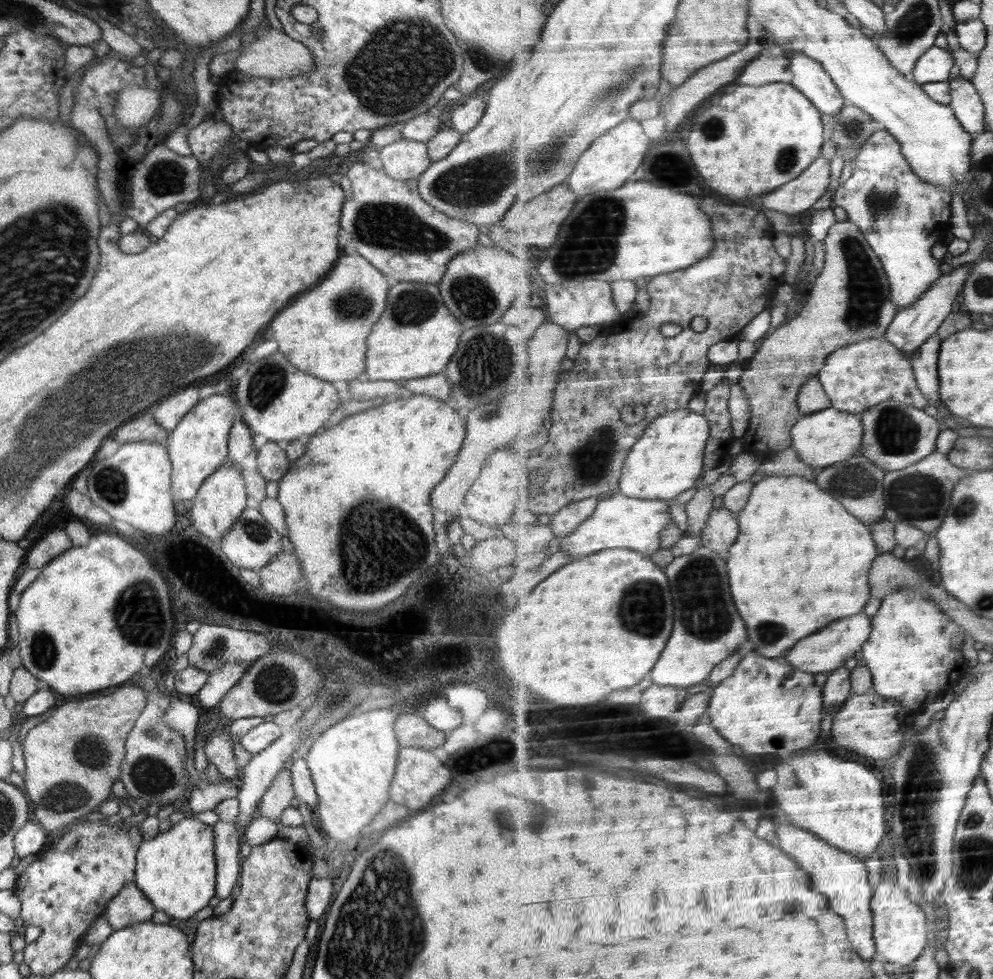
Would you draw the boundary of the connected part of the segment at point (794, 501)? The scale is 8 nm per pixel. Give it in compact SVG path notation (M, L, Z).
M766 476L754 487L753 495L744 511L738 514L741 521L741 535L737 543L730 551L730 577L733 597L735 598L742 616L746 616L746 624L750 624L749 640L755 644L755 651L770 658L787 656L801 640L822 631L824 628L834 624L836 620L856 616L864 613L866 606L870 604L873 597L873 586L870 584L870 573L874 563L878 559L878 545L873 530L866 522L854 513L851 513L841 500L826 490L822 490L816 482L806 480L802 476Z

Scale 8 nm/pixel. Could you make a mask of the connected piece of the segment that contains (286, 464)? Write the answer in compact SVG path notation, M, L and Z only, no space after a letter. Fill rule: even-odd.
M267 441L257 449L257 471L268 480L279 481L290 468L292 462L286 457L285 450L274 441Z

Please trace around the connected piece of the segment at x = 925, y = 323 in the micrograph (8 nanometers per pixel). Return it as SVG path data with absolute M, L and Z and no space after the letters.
M964 265L948 274L943 274L943 277L933 284L933 287L917 303L903 308L897 314L886 338L898 348L905 350L908 353L908 360L913 361L916 358L915 352L920 350L931 336L936 335L942 324L946 322L946 318L954 312L954 304L960 298L960 294L964 294L966 283L969 282L974 269L975 266Z

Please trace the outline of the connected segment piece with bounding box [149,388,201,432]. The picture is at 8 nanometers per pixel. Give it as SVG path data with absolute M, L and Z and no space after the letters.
M184 388L180 392L169 394L166 400L160 400L150 406L149 411L157 421L158 426L171 432L200 399L198 388Z

